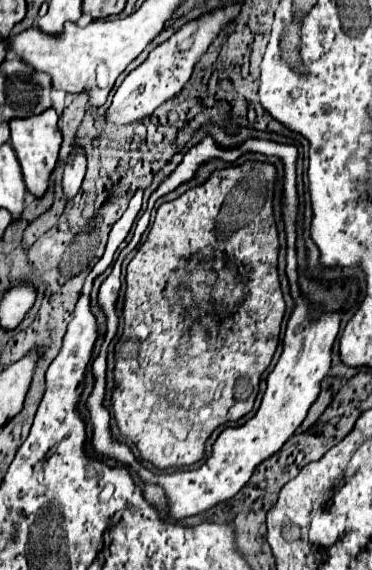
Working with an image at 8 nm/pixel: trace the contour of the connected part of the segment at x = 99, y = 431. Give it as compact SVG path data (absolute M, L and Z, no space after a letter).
M204 137L200 145L192 147L182 163L176 167L176 171L152 193L150 197L150 205L154 205L160 197L168 195L170 191L174 191L176 187L180 187L182 183L188 183L194 179L198 167L202 163L208 163L212 159L220 159L224 163L236 163L238 157L242 157L244 153L262 153L262 155L276 155L282 165L284 165L284 177L282 177L282 223L284 223L284 231L286 231L286 277L288 277L288 285L290 285L290 295L294 299L294 309L288 317L288 327L286 327L286 335L284 335L284 349L282 355L276 363L276 367L272 369L272 373L268 375L268 389L265 390L260 409L258 413L246 421L242 427L228 427L220 433L218 441L214 443L212 455L206 459L206 463L198 469L192 471L174 471L174 473L164 473L164 475L156 475L152 471L148 471L130 451L128 445L118 443L112 433L110 433L110 411L104 407L104 395L106 395L106 361L94 361L94 373L96 373L96 385L94 391L88 399L88 407L90 407L90 417L92 417L92 427L94 427L94 437L92 437L92 445L98 453L102 455L110 455L116 461L128 465L132 471L136 471L144 481L148 483L156 483L162 485L170 503L170 515L174 519L184 519L196 513L202 513L210 507L214 507L216 503L228 501L232 499L252 477L254 469L270 459L274 453L278 453L282 449L282 445L294 435L294 431L302 425L310 405L316 401L318 393L320 393L320 381L328 375L330 371L330 361L332 361L332 345L334 339L338 335L338 327L340 327L340 313L316 313L316 321L308 319L308 313L312 311L312 305L302 297L300 289L298 289L298 275L296 275L296 231L294 231L294 223L296 223L296 207L298 207L298 199L296 199L296 157L298 151L294 145L280 145L274 141L262 141L262 139L248 139L242 147L238 149L220 149L212 137Z

